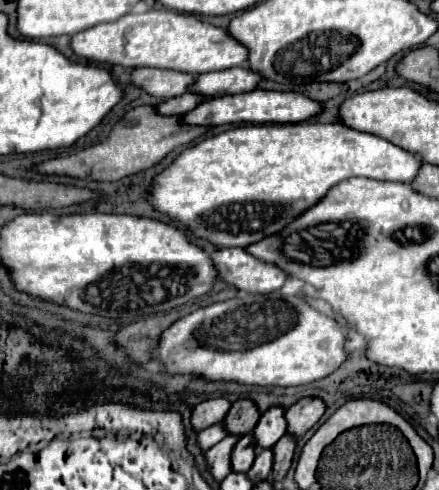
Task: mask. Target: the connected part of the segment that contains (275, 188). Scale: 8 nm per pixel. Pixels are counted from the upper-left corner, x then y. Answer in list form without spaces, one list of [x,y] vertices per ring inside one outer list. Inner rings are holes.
[[[264,123],[242,125],[184,149],[178,159],[162,171],[152,189],[152,205],[192,231],[192,237],[208,239],[218,247],[248,247],[264,237],[280,233],[326,193],[350,177],[370,177],[378,181],[410,183],[420,173],[422,161],[382,137],[356,131],[344,123]]]

